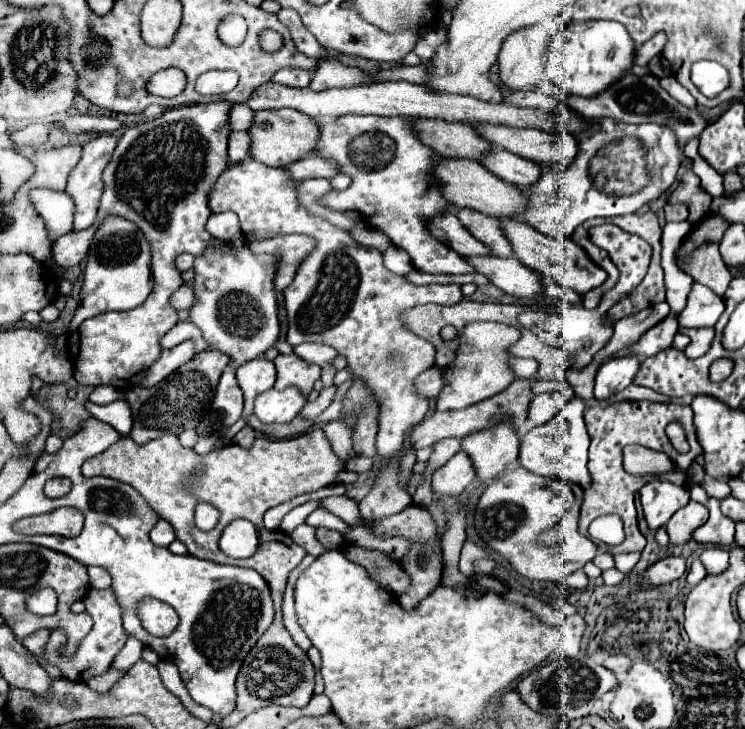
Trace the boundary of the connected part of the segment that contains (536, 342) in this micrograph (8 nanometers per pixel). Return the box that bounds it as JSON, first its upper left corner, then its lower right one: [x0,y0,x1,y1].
[509,328,567,380]

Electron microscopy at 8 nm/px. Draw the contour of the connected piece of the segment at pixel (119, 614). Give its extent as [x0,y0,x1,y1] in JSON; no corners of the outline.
[47,588,127,682]

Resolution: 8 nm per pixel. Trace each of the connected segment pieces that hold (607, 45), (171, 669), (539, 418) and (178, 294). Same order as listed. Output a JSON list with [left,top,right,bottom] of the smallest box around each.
[[547,20,635,96],[157,660,189,694],[529,390,571,426],[171,284,195,310]]

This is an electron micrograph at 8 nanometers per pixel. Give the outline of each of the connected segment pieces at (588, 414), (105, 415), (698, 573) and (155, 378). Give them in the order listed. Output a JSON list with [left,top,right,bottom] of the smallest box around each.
[[579,400,701,554],[85,400,133,436],[686,559,706,588],[139,342,195,388]]

